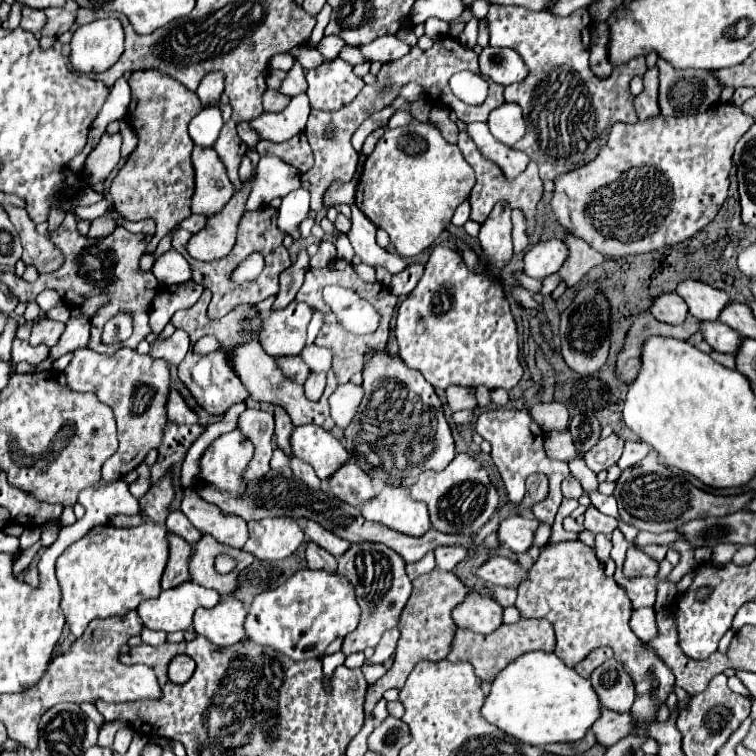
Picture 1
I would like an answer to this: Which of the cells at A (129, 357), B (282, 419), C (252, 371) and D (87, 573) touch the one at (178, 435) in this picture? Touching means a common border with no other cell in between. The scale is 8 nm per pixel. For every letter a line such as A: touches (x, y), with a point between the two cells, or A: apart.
A: touches (162, 435)
B: apart
C: apart
D: touches (161, 477)

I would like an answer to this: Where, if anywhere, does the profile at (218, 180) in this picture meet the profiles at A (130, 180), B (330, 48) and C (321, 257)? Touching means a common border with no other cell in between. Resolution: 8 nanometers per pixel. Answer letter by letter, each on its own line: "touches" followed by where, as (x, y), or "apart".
A: touches (194, 179)
B: apart
C: apart

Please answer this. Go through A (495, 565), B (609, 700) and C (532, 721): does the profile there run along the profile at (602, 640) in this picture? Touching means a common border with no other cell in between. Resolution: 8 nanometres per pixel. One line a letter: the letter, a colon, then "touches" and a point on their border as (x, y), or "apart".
A: touches (526, 578)
B: touches (631, 678)
C: touches (562, 661)

